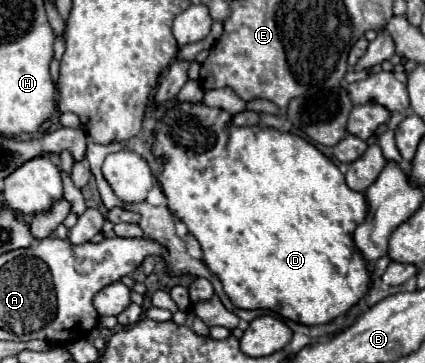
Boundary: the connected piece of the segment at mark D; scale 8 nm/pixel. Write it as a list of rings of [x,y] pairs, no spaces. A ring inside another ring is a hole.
[[[200,102],[198,104],[174,104],[174,108],[170,108],[160,122],[152,152],[164,160],[160,184],[162,184],[162,192],[168,198],[168,208],[178,214],[178,218],[188,226],[188,232],[200,242],[202,252],[204,252],[202,260],[222,280],[224,292],[230,296],[230,300],[236,308],[272,310],[278,316],[288,318],[292,322],[302,322],[306,326],[314,326],[314,324],[328,324],[334,318],[348,314],[348,310],[368,294],[370,268],[352,238],[356,226],[366,220],[366,214],[368,214],[366,196],[350,190],[344,182],[344,174],[334,166],[334,162],[330,158],[326,158],[316,146],[306,142],[304,138],[292,136],[292,134],[282,134],[278,130],[262,128],[262,126],[234,126],[234,124],[230,124],[230,114],[226,114],[224,110],[218,110],[218,108],[208,108],[206,104],[200,104]]]

